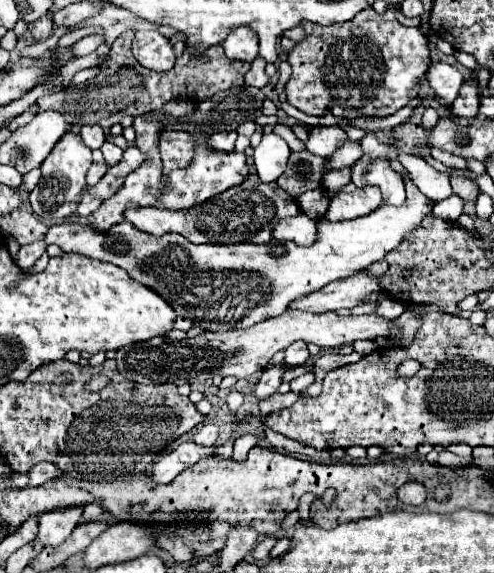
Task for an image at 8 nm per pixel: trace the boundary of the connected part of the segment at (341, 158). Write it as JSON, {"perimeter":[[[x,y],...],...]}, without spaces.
{"perimeter":[[[355,141],[343,143],[331,157],[329,157],[329,167],[327,169],[337,169],[337,167],[347,167],[353,165],[361,157],[361,147]]]}

